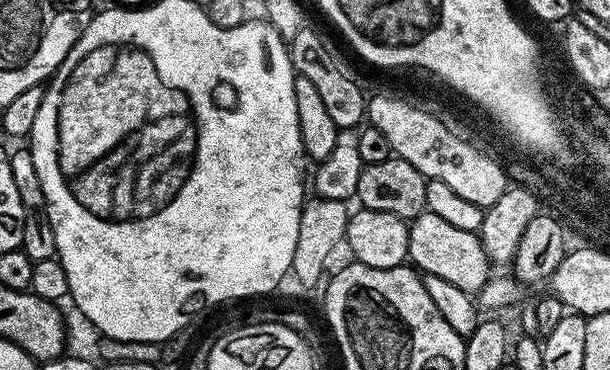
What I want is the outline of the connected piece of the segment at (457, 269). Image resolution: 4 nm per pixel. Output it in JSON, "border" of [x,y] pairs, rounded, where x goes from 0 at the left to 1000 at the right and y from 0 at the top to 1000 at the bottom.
{"border":[[[702,565],[670,603],[669,708],[685,735],[726,749],[726,759],[739,759],[739,770],[770,792],[782,792],[805,751],[805,714],[789,657],[787,632],[751,619],[746,608],[725,597],[721,586],[713,586],[713,576]]]}

